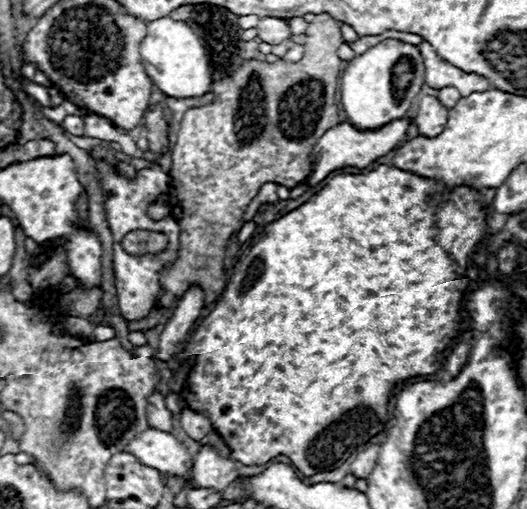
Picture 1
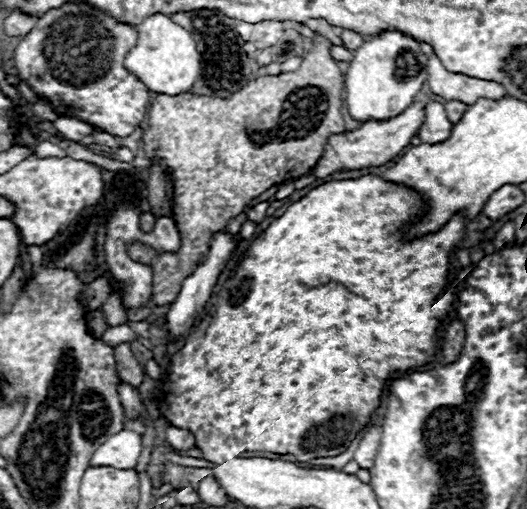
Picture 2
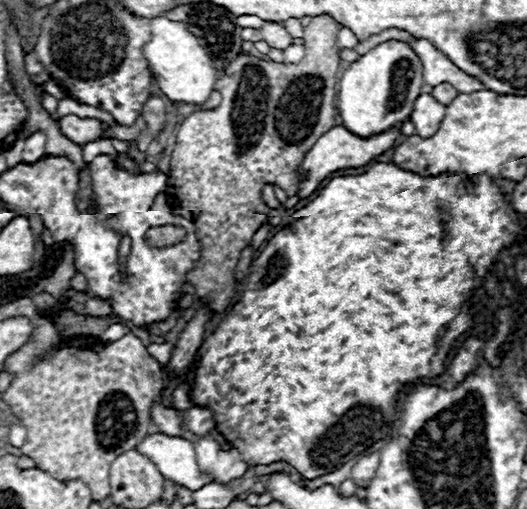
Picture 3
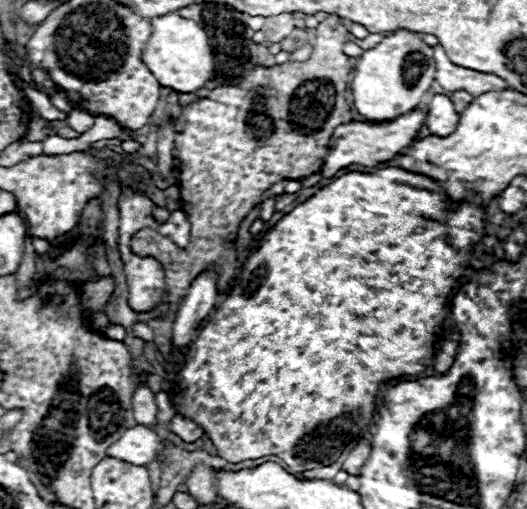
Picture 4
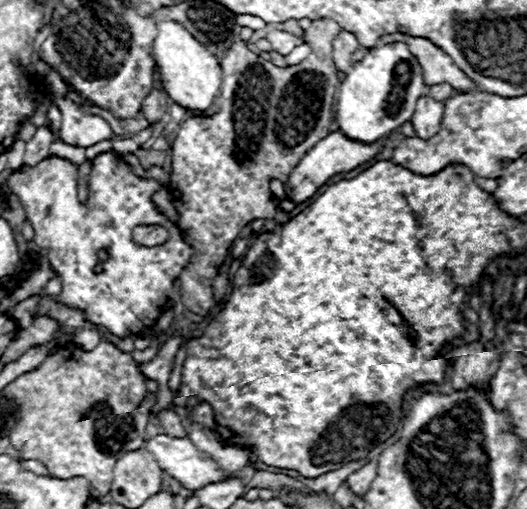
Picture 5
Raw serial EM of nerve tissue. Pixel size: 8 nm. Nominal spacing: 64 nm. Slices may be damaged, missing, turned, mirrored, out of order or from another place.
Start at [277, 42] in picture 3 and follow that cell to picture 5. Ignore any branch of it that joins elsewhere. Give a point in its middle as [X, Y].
[282, 42]

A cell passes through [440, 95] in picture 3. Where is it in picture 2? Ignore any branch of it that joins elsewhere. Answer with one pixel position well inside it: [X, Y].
[455, 109]

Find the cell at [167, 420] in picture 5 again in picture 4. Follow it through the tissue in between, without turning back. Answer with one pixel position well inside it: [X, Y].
[145, 410]

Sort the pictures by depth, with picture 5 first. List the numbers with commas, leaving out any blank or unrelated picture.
5, 3, 1, 4, 2

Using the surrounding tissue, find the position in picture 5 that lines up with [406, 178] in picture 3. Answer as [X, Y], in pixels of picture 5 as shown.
[407, 178]

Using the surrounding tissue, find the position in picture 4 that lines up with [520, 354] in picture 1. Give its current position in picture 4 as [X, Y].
[511, 355]

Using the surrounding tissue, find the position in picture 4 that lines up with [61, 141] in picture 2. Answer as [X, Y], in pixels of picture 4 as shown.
[71, 135]

